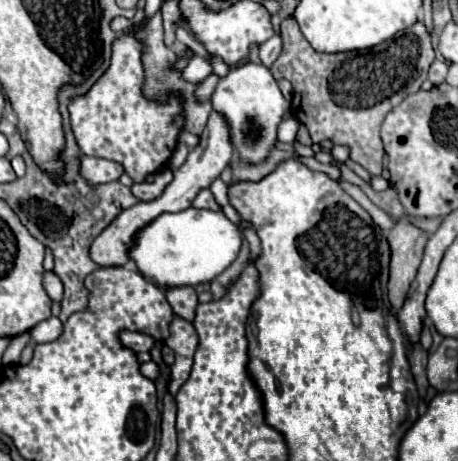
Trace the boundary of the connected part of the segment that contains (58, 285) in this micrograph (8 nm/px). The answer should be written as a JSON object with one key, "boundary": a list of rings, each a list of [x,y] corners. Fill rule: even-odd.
{"boundary":[[[44,273],[44,287],[54,301],[62,299],[62,281],[56,277],[56,273]]]}

